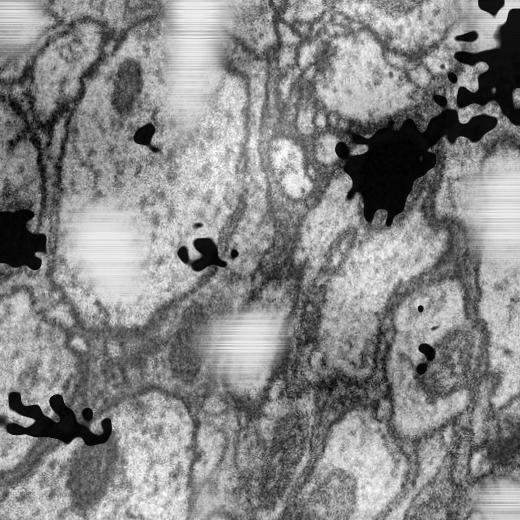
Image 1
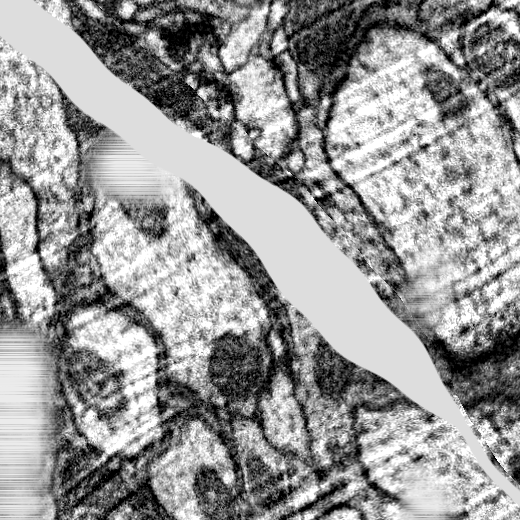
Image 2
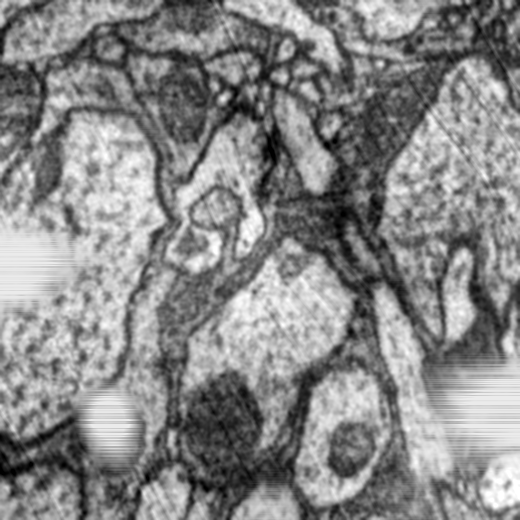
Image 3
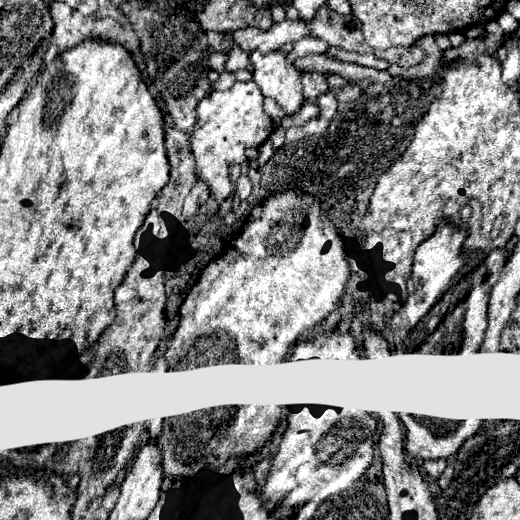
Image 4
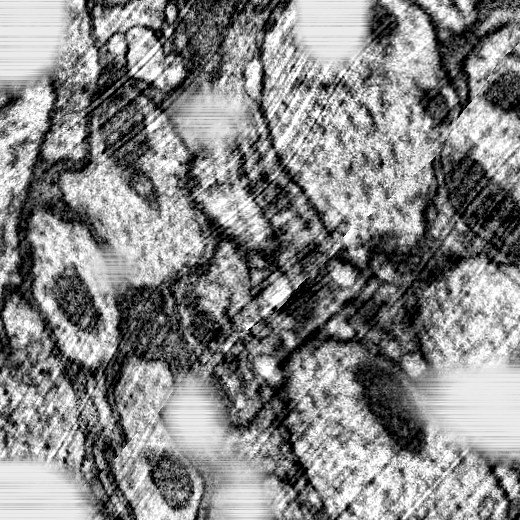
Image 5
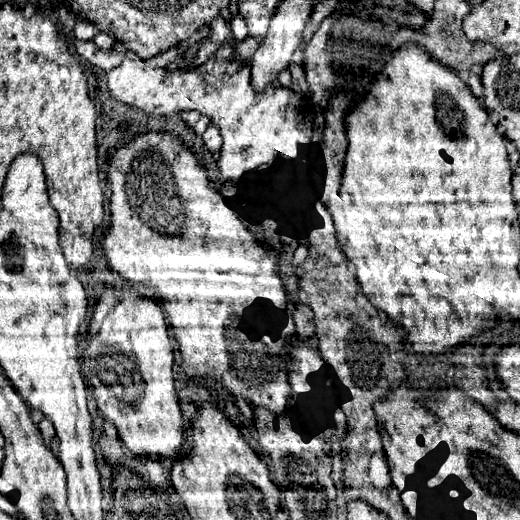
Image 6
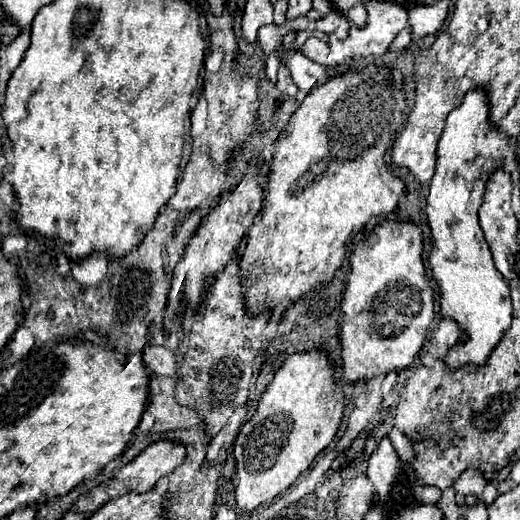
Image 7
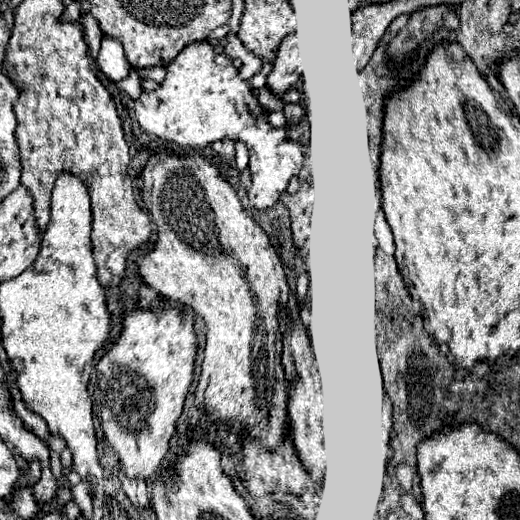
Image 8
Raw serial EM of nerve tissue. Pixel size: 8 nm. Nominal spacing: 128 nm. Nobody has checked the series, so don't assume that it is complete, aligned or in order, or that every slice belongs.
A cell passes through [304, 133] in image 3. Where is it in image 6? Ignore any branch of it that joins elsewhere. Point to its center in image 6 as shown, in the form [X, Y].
[283, 36]

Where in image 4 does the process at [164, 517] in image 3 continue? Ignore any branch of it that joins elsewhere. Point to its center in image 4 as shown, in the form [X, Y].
[140, 493]

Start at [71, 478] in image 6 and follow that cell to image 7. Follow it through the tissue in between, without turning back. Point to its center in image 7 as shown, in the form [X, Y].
[473, 291]

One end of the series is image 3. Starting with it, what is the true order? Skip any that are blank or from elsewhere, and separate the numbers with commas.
3, 4, 2, 6, 8, 1, 7, 5

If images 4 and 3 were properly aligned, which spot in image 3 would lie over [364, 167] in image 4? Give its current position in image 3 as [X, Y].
[367, 168]

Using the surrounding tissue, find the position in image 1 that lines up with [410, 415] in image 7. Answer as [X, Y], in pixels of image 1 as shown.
[481, 443]

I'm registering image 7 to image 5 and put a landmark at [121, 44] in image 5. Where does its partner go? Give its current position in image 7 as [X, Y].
[408, 12]

